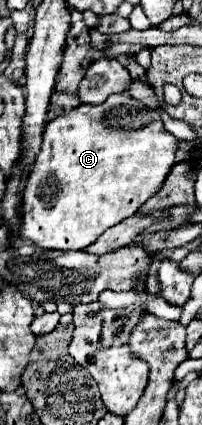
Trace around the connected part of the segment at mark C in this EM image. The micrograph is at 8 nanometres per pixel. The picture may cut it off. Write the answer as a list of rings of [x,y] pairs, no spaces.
[[[112,94],[98,106],[82,104],[54,118],[46,124],[42,148],[26,180],[20,236],[44,250],[84,250],[104,230],[136,214],[162,188],[170,168],[176,164],[176,150],[178,140],[164,128],[160,114],[128,94]]]

